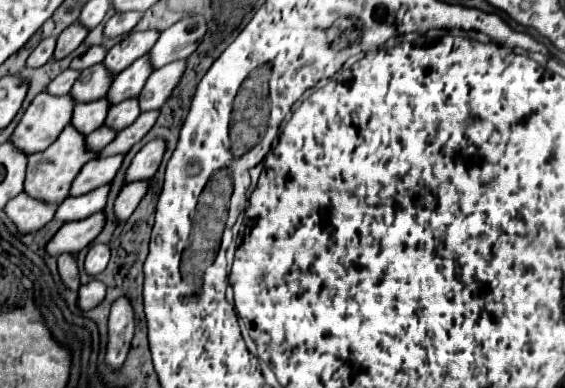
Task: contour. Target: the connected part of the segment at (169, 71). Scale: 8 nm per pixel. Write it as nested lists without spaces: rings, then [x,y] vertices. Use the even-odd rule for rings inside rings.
[[[179,59],[161,69],[155,69],[139,95],[141,111],[159,109],[167,101],[167,97],[171,97],[175,85],[179,85],[185,67],[187,67],[187,61]]]

